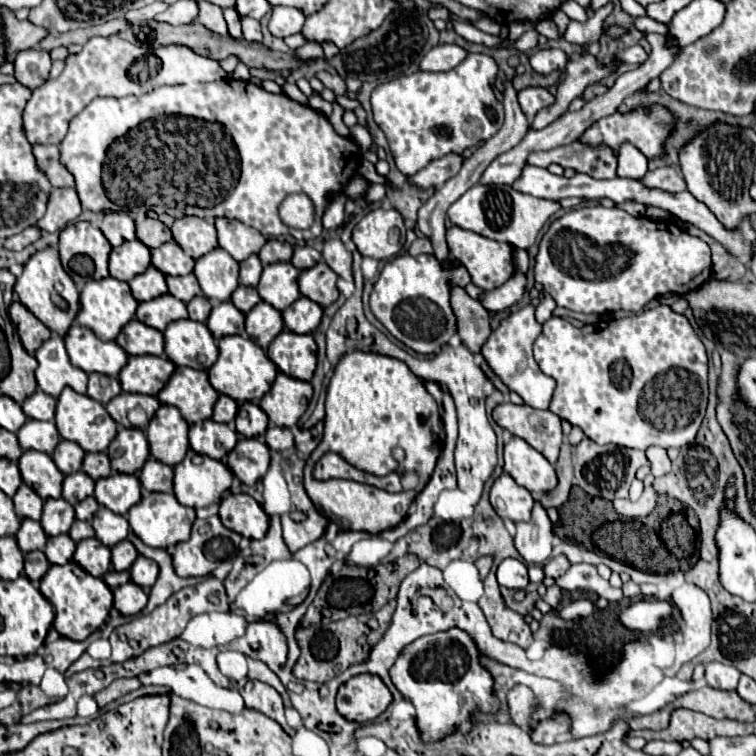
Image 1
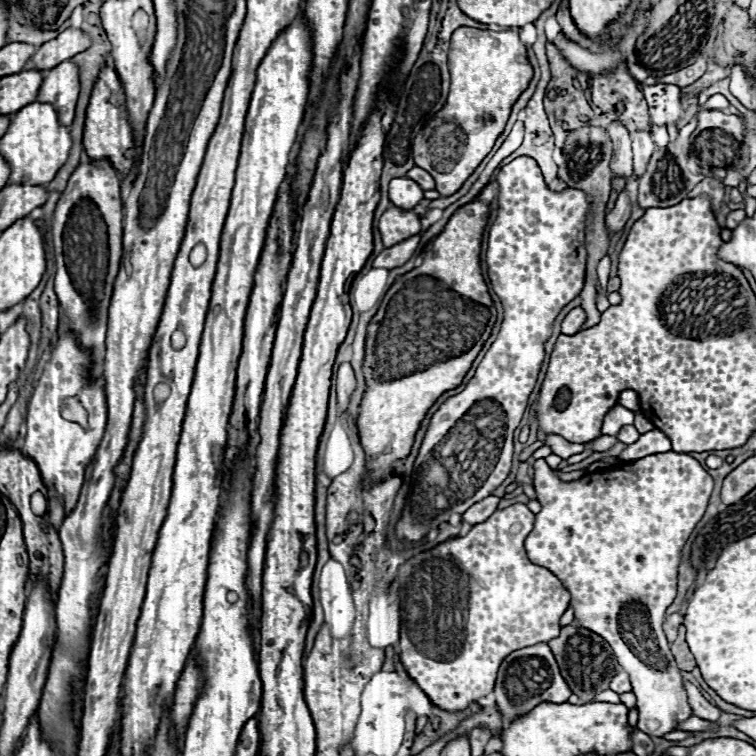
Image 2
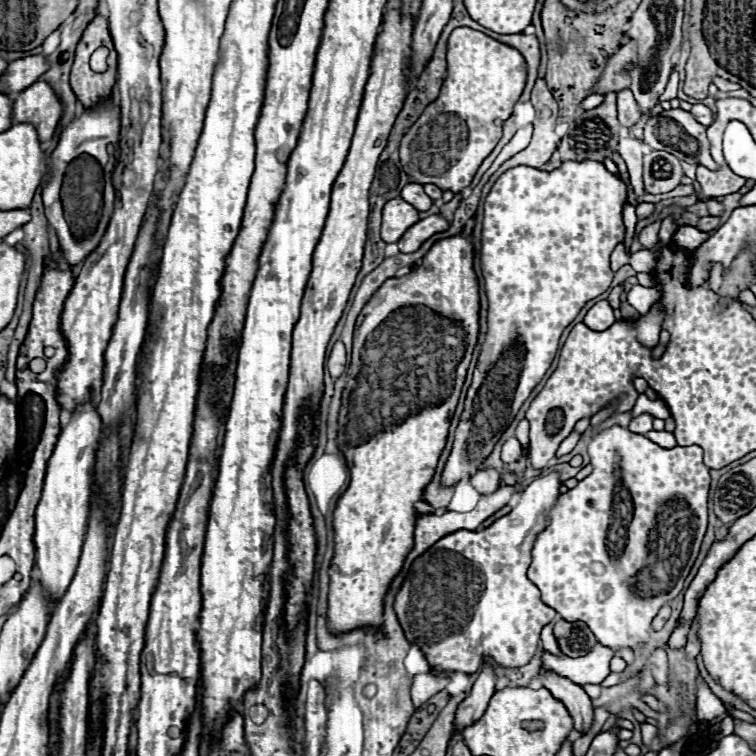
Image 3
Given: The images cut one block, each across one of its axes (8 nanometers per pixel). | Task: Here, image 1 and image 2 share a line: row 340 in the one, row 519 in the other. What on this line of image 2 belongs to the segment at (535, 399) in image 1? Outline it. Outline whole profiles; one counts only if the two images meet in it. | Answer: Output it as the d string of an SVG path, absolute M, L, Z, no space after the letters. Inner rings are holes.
M512 504L508 508L502 508L502 510L496 510L486 522L480 522L480 524L474 524L474 528L466 534L466 536L454 536L454 538L448 538L446 542L440 542L438 546L434 546L432 550L424 550L416 556L412 556L406 564L400 566L400 570L416 570L408 582L404 584L404 600L402 600L402 626L400 626L400 662L402 666L406 668L406 672L414 678L414 682L424 690L424 694L440 708L448 710L448 712L454 712L454 710L462 710L466 708L470 702L476 702L478 698L490 694L494 690L494 684L496 684L496 672L502 664L502 660L518 650L518 648L526 648L530 644L538 644L538 642L548 642L552 638L558 636L560 632L560 616L566 612L568 608L568 602L570 602L570 594L560 588L560 582L558 578L548 572L546 568L540 568L536 564L532 564L528 558L526 558L526 552L524 552L524 540L526 536L530 534L534 526L534 514L528 510L526 504ZM458 610L464 618L466 624L458 624Z

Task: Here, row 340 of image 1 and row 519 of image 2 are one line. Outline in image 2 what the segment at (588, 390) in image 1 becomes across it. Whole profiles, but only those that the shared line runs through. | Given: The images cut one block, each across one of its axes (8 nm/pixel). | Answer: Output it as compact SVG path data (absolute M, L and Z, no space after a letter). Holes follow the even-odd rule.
M650 454L632 464L618 464L564 482L560 492L538 496L542 510L536 514L534 530L526 538L528 558L558 576L570 592L574 618L592 632L598 632L614 650L618 664L626 670L638 698L638 730L650 736L664 736L692 716L682 686L680 670L670 654L670 642L662 632L664 612L676 598L676 576L682 548L690 532L702 520L712 494L714 480L690 454Z

